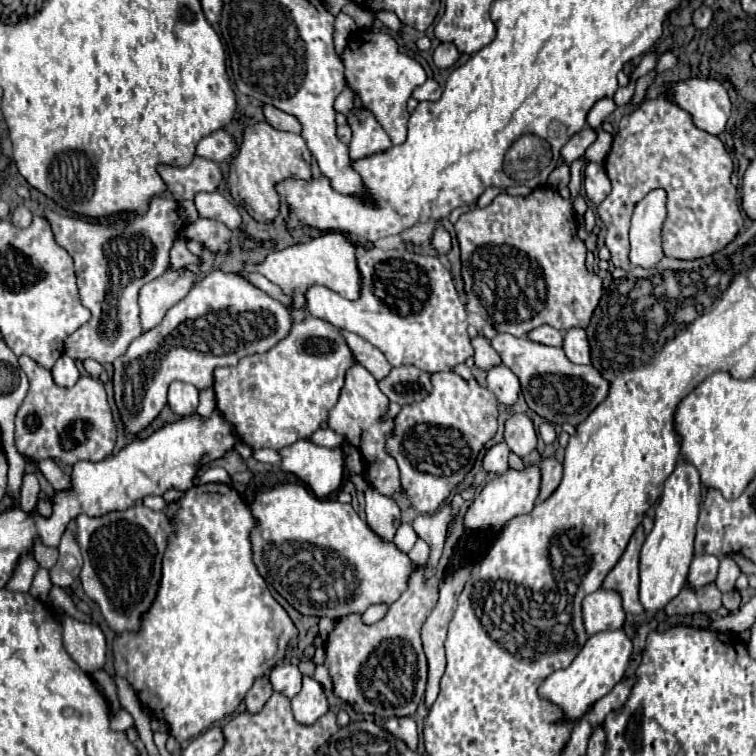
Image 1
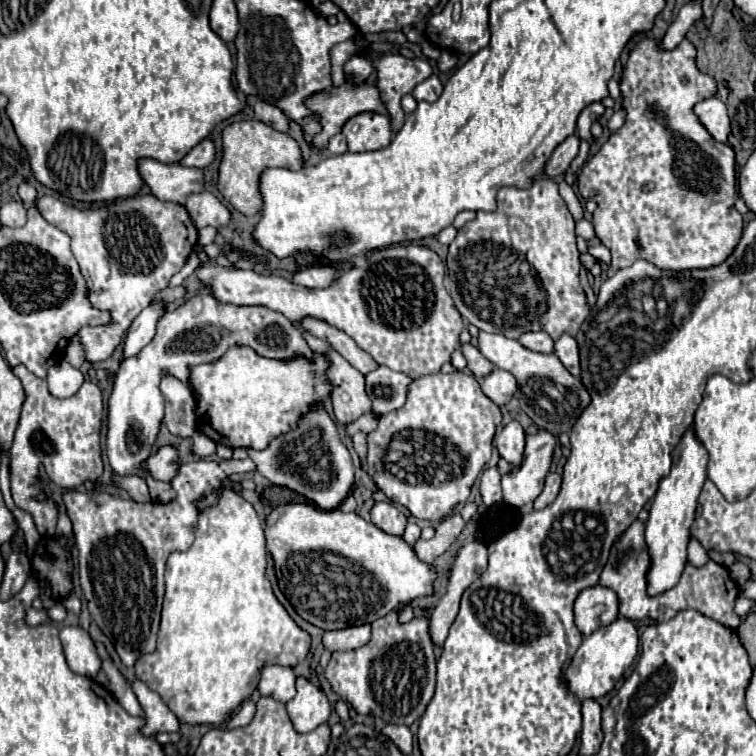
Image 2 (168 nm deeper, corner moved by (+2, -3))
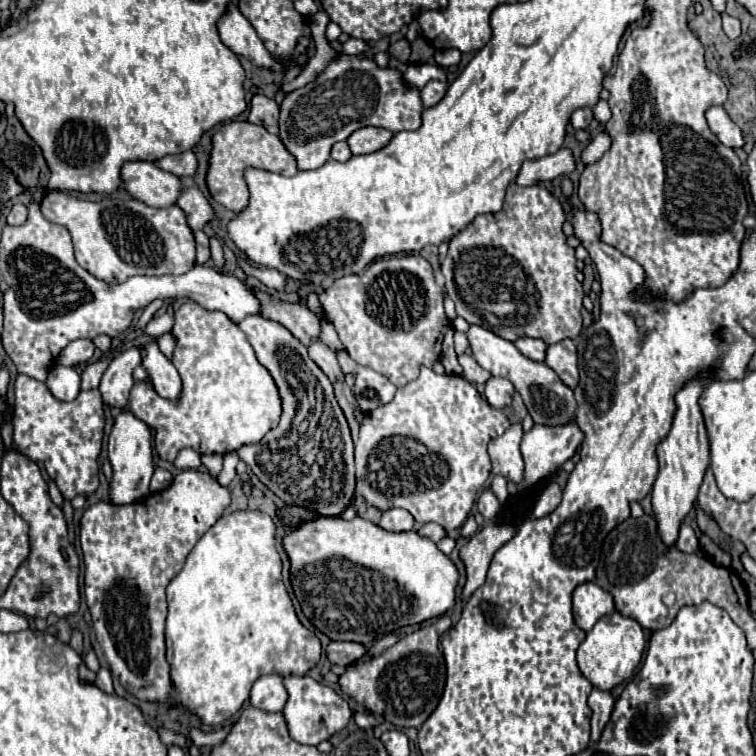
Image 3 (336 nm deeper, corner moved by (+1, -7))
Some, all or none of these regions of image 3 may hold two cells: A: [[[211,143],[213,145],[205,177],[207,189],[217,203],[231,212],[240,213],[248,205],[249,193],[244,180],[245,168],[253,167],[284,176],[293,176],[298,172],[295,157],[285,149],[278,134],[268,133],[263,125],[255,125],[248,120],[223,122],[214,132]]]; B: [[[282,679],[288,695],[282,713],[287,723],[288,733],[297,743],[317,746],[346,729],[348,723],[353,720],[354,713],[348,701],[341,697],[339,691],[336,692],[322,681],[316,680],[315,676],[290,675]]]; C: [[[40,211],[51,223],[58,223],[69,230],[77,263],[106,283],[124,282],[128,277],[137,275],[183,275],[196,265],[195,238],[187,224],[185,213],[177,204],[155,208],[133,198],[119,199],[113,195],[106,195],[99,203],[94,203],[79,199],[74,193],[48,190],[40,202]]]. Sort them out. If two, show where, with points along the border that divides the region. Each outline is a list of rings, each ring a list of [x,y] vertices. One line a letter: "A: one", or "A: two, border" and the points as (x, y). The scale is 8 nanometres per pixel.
A: one
B: one
C: one

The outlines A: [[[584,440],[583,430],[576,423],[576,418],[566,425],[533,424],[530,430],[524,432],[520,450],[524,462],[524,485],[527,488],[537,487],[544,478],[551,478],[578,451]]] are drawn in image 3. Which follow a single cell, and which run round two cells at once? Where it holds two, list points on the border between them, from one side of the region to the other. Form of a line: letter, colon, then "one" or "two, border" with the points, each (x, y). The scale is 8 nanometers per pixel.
A: one

